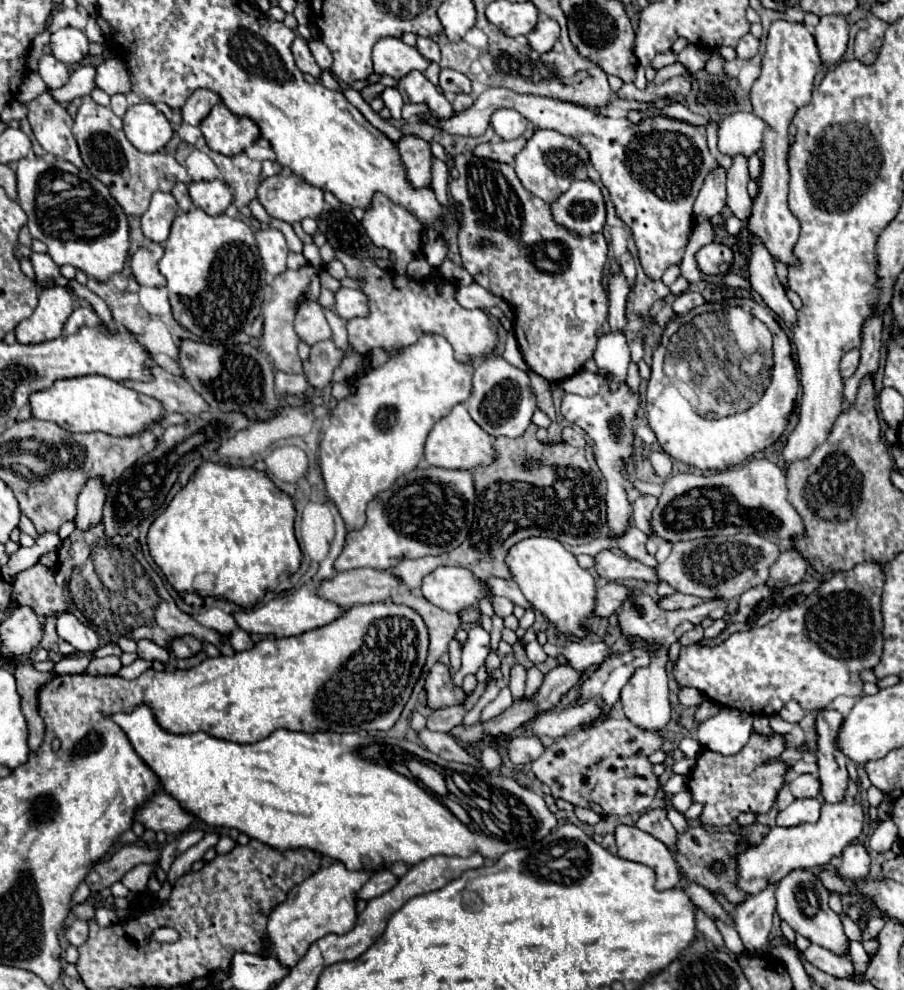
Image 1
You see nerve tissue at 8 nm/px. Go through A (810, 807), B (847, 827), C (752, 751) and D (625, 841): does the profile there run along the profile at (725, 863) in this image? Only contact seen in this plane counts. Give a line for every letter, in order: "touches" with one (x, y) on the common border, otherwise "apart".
A: apart
B: touches (735, 872)
C: touches (708, 827)
D: touches (678, 865)

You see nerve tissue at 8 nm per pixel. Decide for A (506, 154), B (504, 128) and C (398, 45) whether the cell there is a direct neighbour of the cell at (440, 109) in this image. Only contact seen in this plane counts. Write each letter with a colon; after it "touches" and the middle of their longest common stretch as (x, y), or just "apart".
A: apart
B: apart
C: touches (410, 71)

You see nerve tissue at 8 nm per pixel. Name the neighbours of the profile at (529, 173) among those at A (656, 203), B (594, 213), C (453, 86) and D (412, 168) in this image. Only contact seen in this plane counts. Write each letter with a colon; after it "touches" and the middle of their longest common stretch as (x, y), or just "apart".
A: touches (569, 136)
B: touches (568, 188)
C: apart
D: apart

